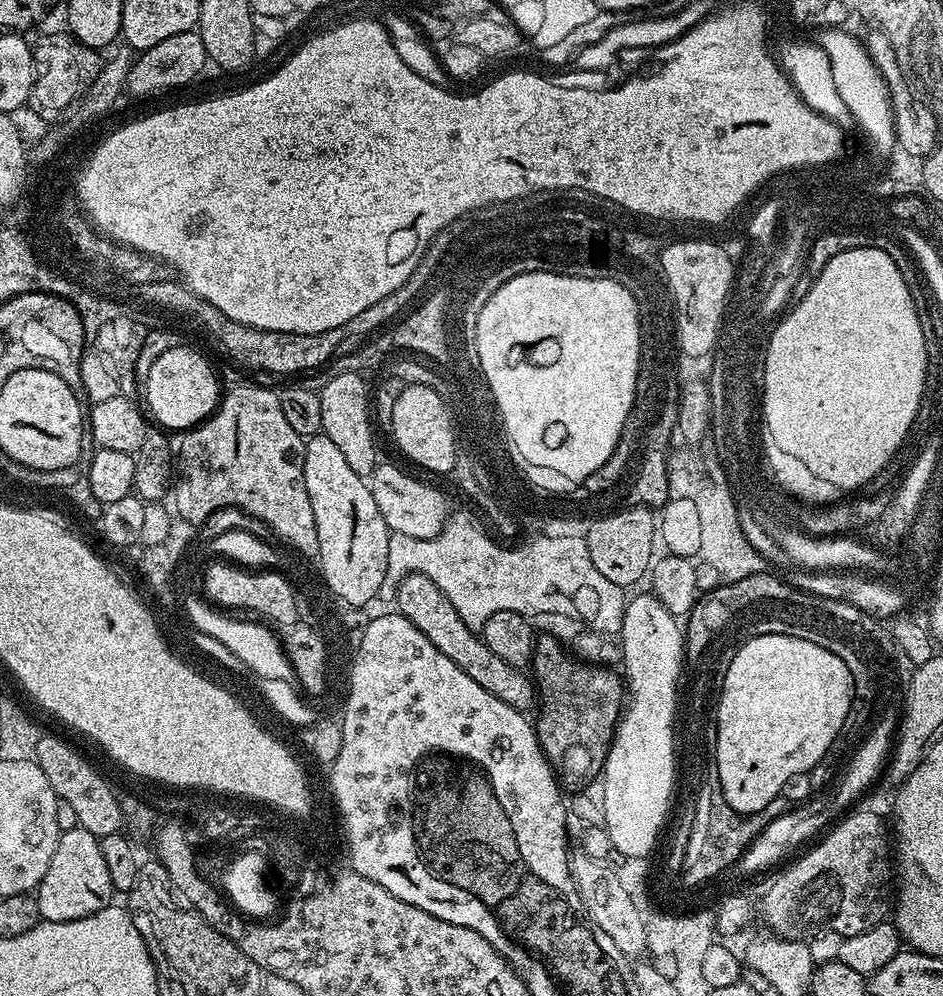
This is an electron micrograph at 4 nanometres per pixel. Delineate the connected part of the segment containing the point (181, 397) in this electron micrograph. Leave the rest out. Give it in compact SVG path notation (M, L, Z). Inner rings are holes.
M181 346L174 350L166 350L154 366L150 366L150 374L142 382L143 399L148 399L147 411L152 411L151 419L157 420L165 429L180 428L188 430L208 419L218 407L222 396L222 388L216 385L216 376L204 356L199 356L192 348Z

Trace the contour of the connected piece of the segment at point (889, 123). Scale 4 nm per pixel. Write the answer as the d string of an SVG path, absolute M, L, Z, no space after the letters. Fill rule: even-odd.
M825 27L819 33L818 43L830 58L834 83L842 102L848 106L857 127L862 128L871 144L871 158L878 163L875 165L884 166L891 161L898 146L888 84L863 41L844 30L841 27Z

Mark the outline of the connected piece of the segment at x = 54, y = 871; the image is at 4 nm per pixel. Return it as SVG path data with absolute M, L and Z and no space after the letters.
M82 827L61 831L54 858L50 858L50 866L34 895L41 921L44 922L85 920L90 914L113 903L114 889L110 873L106 870L106 861L102 858L98 837Z

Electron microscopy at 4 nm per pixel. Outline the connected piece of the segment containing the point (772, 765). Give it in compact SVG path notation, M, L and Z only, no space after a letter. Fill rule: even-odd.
M766 634L753 640L746 641L745 644L736 651L729 669L725 671L724 685L720 690L719 701L716 705L716 734L717 734L717 770L714 773L715 779L719 782L718 792L726 798L726 802L736 812L757 812L762 810L768 802L785 791L787 784L795 776L803 777L809 773L813 766L830 749L830 744L834 738L838 737L842 730L843 723L846 722L847 711L850 710L852 700L852 678L850 670L846 670L846 662L838 658L838 654L830 654L822 646L814 642L806 642L802 638L793 636L783 636L782 634Z

